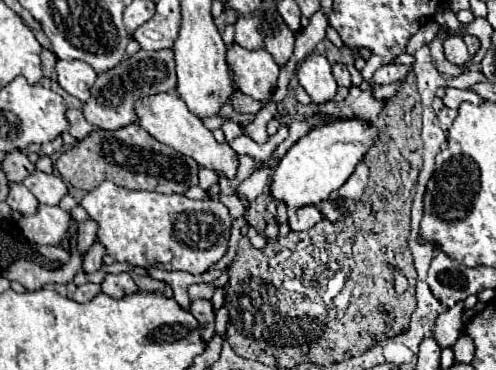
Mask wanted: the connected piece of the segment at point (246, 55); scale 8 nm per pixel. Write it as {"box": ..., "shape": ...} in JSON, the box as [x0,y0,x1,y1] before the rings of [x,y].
{"box":[227,42,279,100],"shape":[[[233,42],[227,50],[227,62],[235,72],[235,84],[243,94],[255,100],[269,100],[273,96],[279,64],[267,50],[247,50]]]}

